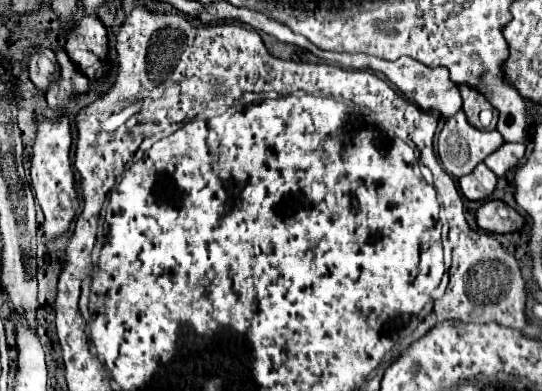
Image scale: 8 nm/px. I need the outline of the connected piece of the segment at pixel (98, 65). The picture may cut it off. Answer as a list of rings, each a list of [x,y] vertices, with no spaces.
[[[84,16],[66,36],[66,54],[76,62],[90,80],[106,76],[104,62],[108,56],[106,28],[98,16]]]

